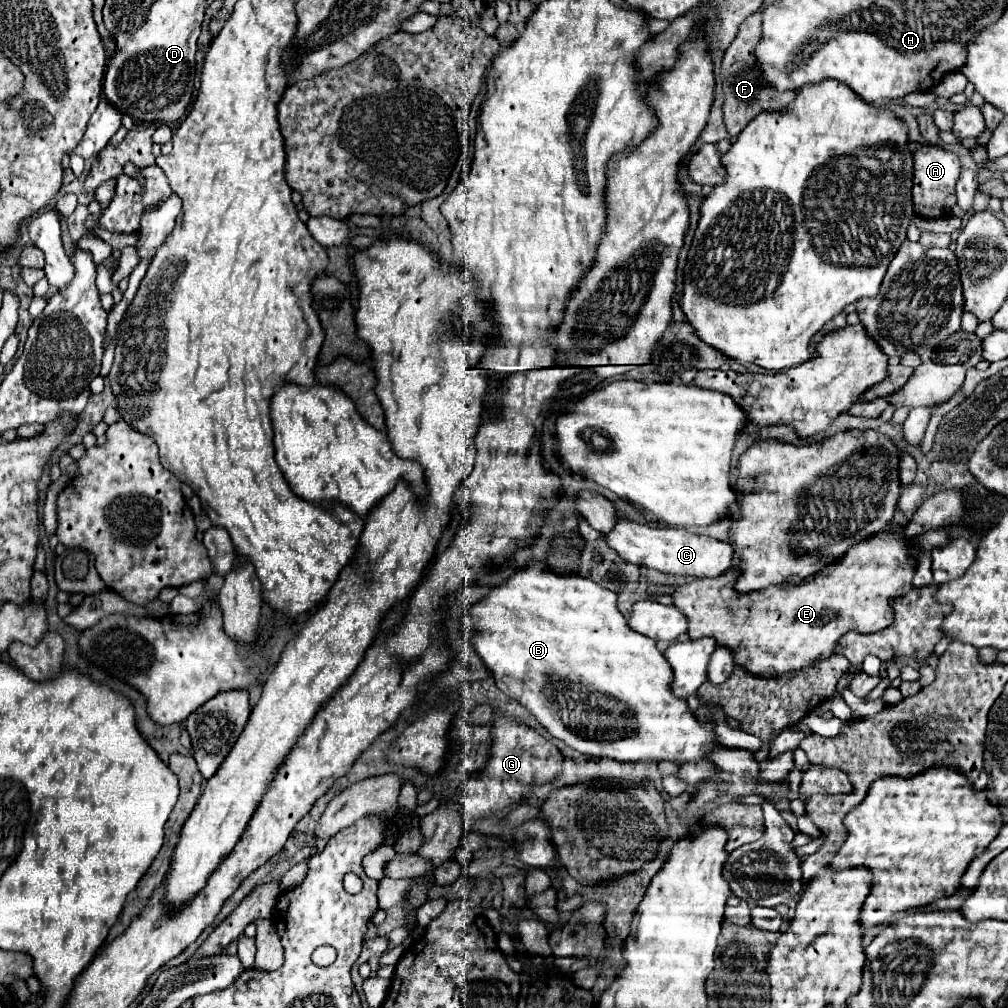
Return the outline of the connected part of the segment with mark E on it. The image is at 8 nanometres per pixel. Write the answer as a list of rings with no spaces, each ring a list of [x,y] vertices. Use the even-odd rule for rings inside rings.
[[[898,524],[894,526],[894,530],[886,534],[878,532],[860,540],[842,558],[828,564],[822,572],[814,574],[810,580],[802,582],[800,586],[786,586],[786,588],[770,586],[764,590],[740,594],[734,588],[736,576],[730,576],[730,570],[726,570],[718,578],[700,578],[680,586],[672,594],[674,606],[688,616],[690,638],[704,638],[704,636],[716,638],[718,644],[734,650],[736,664],[740,664],[742,668],[746,668],[756,676],[772,678],[792,670],[806,668],[816,660],[828,658],[838,646],[840,636],[844,636],[846,632],[850,630],[856,630],[862,634],[878,632],[888,628],[894,622],[894,614],[888,604],[892,598],[904,596],[914,588],[912,580],[916,574],[916,562],[918,562],[918,556],[922,554],[920,550],[914,548],[912,540],[906,538],[904,528],[906,528],[904,524]]]

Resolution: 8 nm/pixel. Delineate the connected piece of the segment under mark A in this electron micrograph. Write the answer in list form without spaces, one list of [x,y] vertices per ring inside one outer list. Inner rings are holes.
[[[922,146],[914,152],[914,210],[922,218],[942,218],[952,212],[956,206],[956,182],[960,178],[960,160],[954,152],[948,152],[940,146]]]

